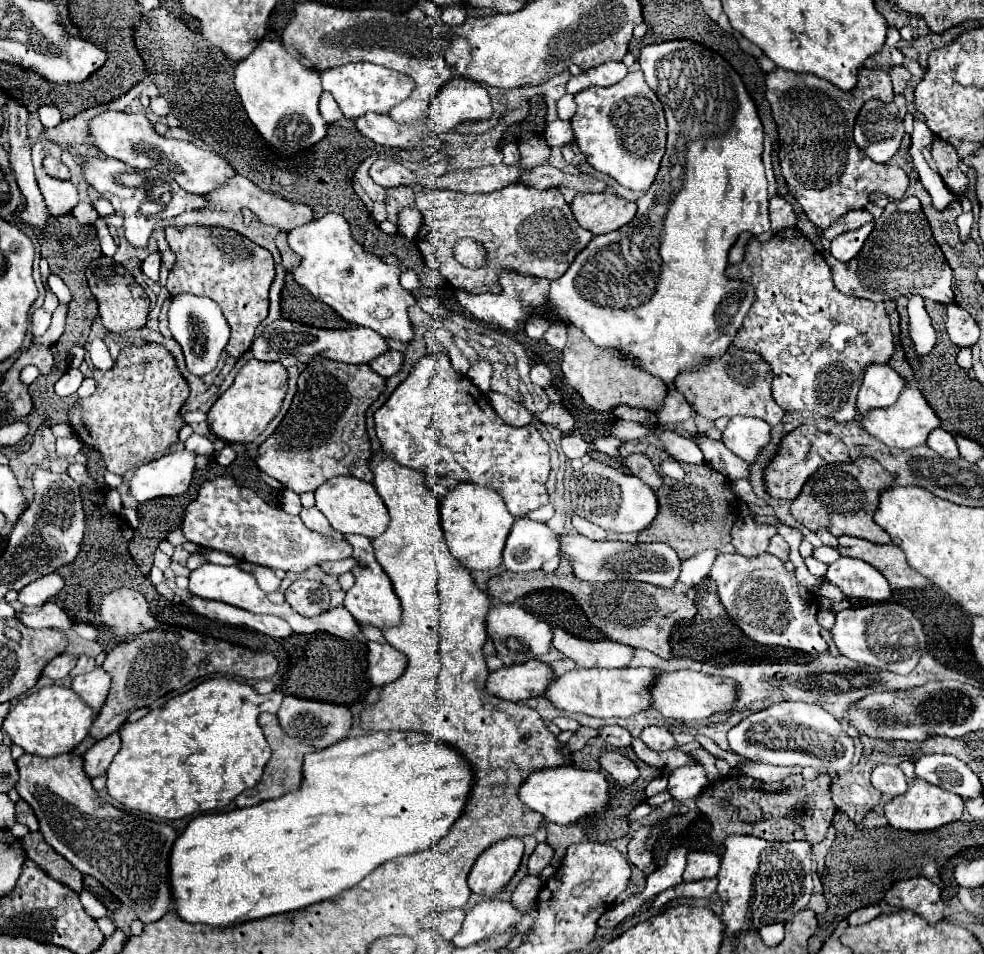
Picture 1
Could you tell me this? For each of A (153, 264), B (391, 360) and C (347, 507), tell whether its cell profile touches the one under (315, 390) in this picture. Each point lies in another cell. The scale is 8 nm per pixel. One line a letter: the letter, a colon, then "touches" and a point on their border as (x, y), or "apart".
A: apart
B: touches (376, 372)
C: touches (341, 475)

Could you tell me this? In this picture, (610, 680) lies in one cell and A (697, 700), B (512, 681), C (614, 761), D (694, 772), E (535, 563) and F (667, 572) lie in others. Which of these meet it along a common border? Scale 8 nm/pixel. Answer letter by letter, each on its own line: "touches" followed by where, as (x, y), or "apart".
A: touches (651, 687)
B: touches (548, 684)
C: apart
D: apart
E: apart
F: apart

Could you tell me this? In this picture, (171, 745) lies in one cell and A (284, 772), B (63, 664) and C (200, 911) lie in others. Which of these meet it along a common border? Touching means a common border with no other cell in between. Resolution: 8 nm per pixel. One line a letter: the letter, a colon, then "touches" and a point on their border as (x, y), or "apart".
A: touches (270, 749)
B: apart
C: touches (209, 812)

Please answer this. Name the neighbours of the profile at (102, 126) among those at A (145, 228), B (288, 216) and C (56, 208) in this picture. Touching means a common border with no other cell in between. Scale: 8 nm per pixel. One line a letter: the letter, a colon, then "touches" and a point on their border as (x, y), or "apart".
A: touches (156, 169)
B: touches (221, 185)
C: apart

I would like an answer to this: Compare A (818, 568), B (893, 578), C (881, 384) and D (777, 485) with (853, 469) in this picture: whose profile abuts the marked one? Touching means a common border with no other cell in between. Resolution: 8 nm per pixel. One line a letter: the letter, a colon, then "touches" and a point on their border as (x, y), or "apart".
A: apart
B: touches (865, 539)
C: apart
D: touches (813, 473)

